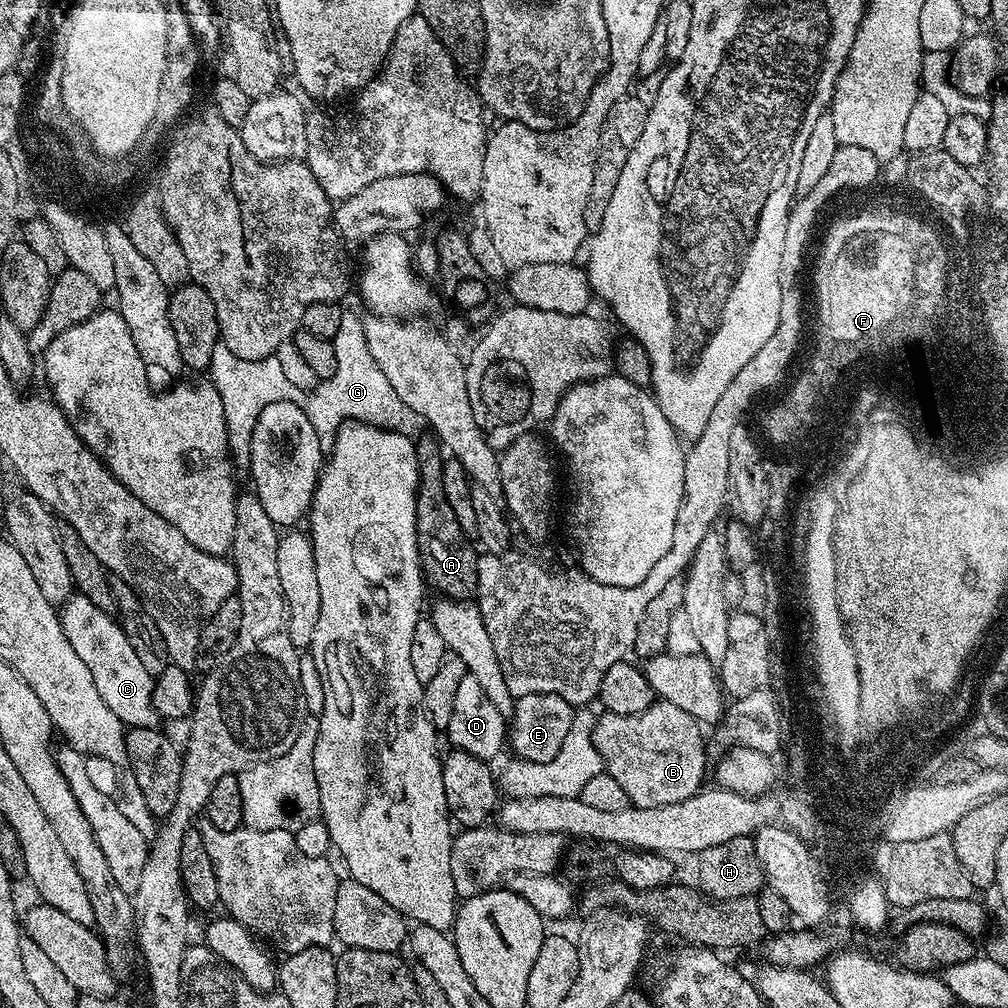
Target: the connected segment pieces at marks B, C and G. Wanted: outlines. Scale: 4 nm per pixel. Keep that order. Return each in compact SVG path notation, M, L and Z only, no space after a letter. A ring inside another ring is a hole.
M660 700L642 710L642 714L604 712L597 715L592 741L604 760L604 771L626 790L629 805L657 808L682 802L701 791L710 760L708 764L704 736L700 731L700 721L686 714L686 710Z
M72 594L59 609L59 619L66 638L79 658L86 662L94 685L103 702L109 706L125 726L151 728L157 723L156 708L152 705L153 676L134 654L130 638L109 613L98 610L90 598Z
M345 322L338 330L336 339L332 341L338 366L334 374L321 379L314 388L294 386L282 374L282 365L278 358L267 356L261 360L238 358L238 354L230 354L224 343L214 346L214 358L210 369L210 382L218 390L218 398L222 398L222 414L226 414L226 438L228 453L237 473L247 473L252 467L250 462L250 446L254 438L254 426L258 422L258 414L270 406L270 402L294 402L310 418L316 433L321 438L328 438L335 433L341 424L350 420L363 420L366 424L375 424L378 428L390 428L404 436L415 437L421 431L421 417L416 411L394 391L386 374L378 370L378 362L374 362L370 354L370 346L366 346L366 334L363 323Z

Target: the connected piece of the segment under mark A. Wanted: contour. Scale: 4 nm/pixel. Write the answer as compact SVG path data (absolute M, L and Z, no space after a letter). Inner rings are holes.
M431 435L423 436L416 440L416 453L420 459L420 481L416 491L416 537L420 570L431 591L433 588L440 592L436 594L450 600L471 601L478 586L478 552L462 526L458 526L458 517L446 499L446 490L442 490L445 457L441 445Z

